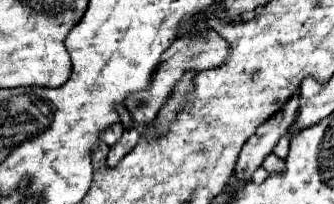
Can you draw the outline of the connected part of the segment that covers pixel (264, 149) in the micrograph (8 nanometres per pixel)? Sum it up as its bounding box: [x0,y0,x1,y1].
[235,91,299,181]

